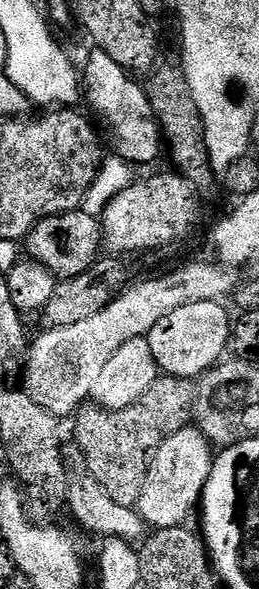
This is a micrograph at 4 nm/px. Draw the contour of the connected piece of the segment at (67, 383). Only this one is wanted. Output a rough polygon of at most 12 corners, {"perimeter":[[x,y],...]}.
{"perimeter":[[218,261],[132,282],[101,313],[30,340],[26,394],[74,416],[125,341],[234,296]]}

